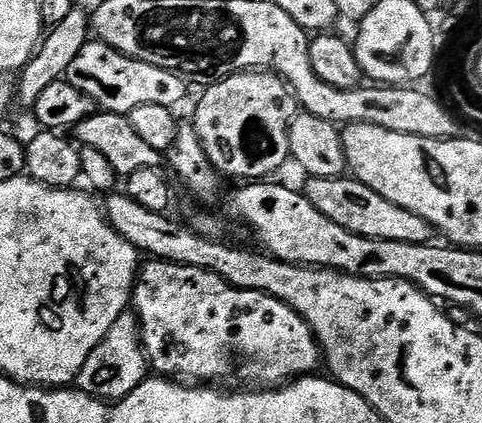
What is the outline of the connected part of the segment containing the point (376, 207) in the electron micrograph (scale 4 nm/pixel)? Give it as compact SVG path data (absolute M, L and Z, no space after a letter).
M351 176L308 177L305 182L302 192L310 199L310 203L314 203L314 207L318 207L326 219L334 219L338 227L346 227L346 231L354 235L415 245L427 245L433 240L434 230L430 223L426 223L426 219L390 203L390 199L382 199L378 191L370 191L370 187Z

